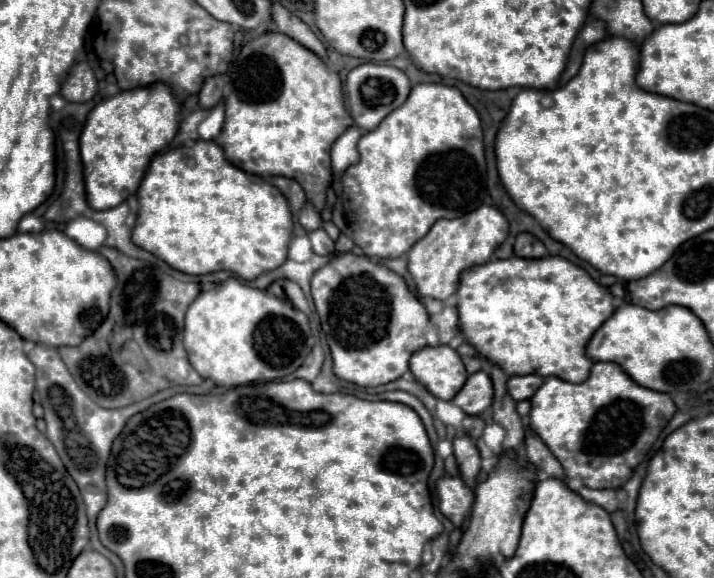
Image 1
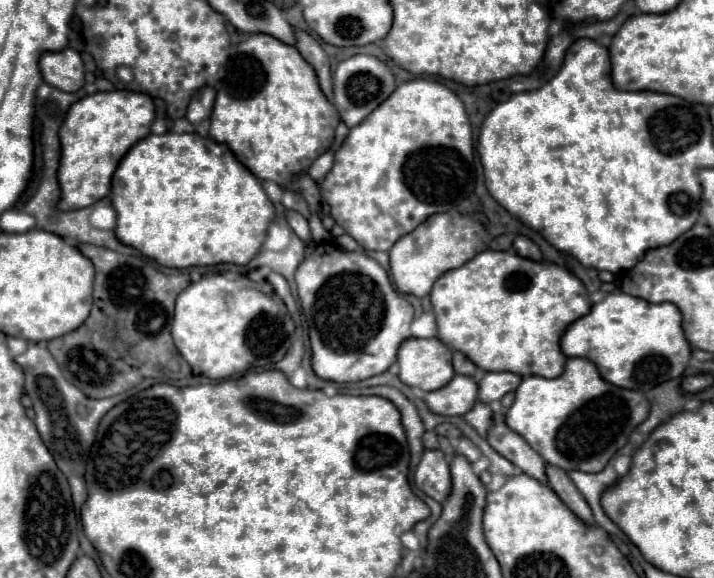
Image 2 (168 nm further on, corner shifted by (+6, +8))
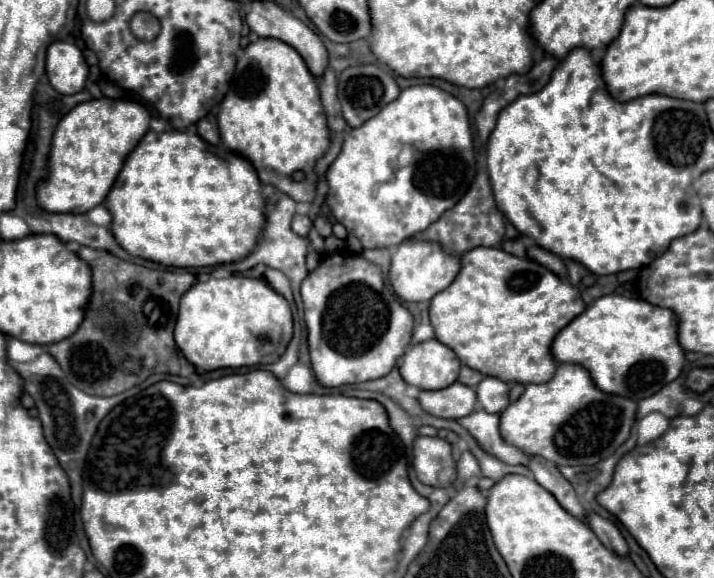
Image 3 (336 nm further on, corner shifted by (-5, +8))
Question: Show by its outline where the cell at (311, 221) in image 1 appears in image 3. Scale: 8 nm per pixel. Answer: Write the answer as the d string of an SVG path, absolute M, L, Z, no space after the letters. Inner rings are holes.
M297 214L297 216L293 218L293 232L299 234L299 236L303 236L303 238L307 238L311 226L313 226L313 222L311 222L311 218L305 216L305 214Z

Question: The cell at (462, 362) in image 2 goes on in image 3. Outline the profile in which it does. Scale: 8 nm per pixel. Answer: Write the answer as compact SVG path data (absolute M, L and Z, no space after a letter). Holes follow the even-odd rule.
M461 366L461 372L459 372L459 382L461 384L467 384L467 386L475 388L481 380L483 380L483 374L481 372L477 372L477 370L469 368L469 366Z

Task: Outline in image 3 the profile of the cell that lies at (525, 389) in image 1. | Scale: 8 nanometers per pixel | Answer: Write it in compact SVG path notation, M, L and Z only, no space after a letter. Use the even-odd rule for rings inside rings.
M493 376L483 378L477 384L475 392L477 392L477 400L487 412L493 412L493 414L503 412L509 406L509 384L499 378L493 378Z

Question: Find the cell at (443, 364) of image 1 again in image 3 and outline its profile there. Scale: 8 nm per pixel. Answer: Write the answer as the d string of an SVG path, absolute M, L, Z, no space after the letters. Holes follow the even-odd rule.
M437 338L409 346L399 364L399 372L401 372L403 380L407 384L419 386L421 390L441 390L443 386L451 386L459 376L459 368L461 368L461 362L457 358L457 354L449 346L441 344Z

